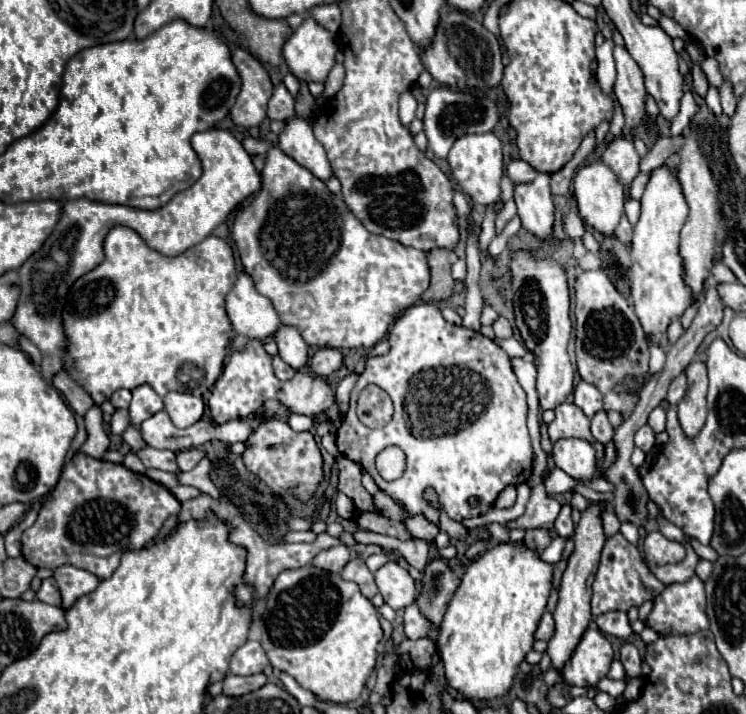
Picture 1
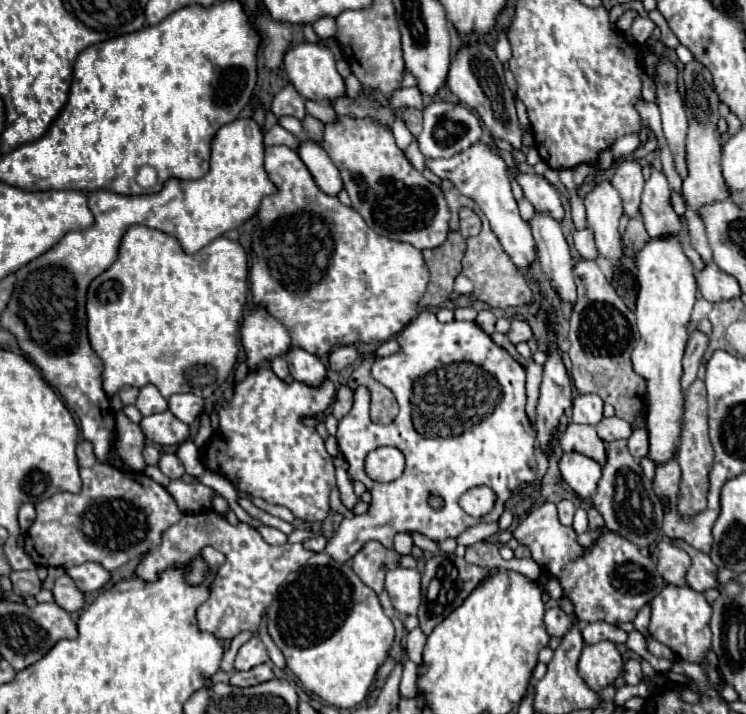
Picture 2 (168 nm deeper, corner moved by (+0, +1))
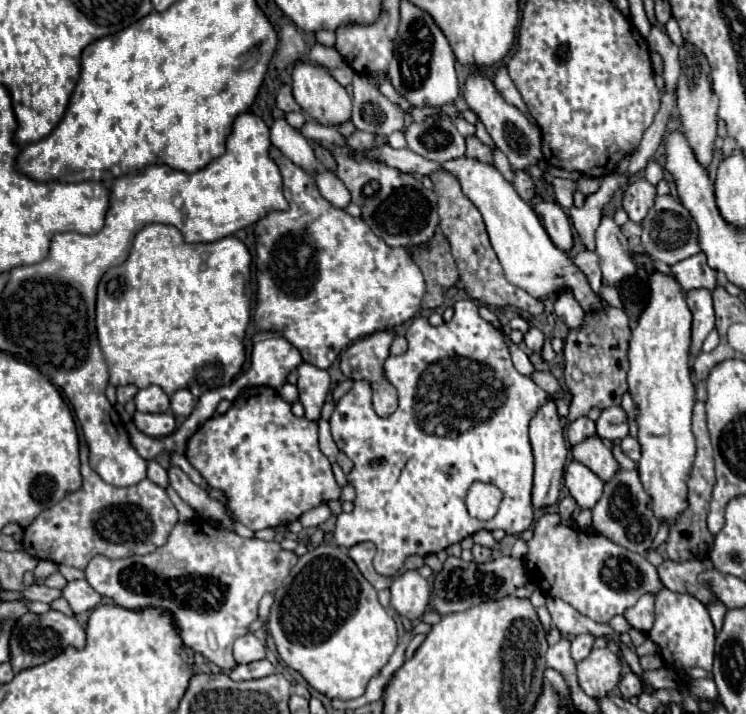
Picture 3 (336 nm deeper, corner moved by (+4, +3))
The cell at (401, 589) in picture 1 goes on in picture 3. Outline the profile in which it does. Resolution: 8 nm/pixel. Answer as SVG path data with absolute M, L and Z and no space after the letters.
M408 570L404 574L394 576L390 586L392 598L390 604L394 610L408 620L420 620L428 606L428 580L422 578L416 570Z

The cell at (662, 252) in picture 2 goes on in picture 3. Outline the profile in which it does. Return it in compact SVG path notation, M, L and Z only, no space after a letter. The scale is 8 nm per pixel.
M654 270L650 274L650 298L646 308L642 310L636 328L630 336L630 348L628 348L628 386L630 396L638 408L638 442L642 446L642 458L638 462L640 480L646 488L646 492L652 496L652 510L660 520L666 520L672 524L676 516L684 510L686 504L686 480L688 472L692 468L692 456L696 452L694 436L690 430L692 424L692 406L694 406L694 384L690 380L690 366L688 366L688 350L690 350L690 322L692 314L686 304L686 294L676 282L676 278L670 272Z

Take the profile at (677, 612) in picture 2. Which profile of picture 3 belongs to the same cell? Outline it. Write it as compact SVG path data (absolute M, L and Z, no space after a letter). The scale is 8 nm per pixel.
M662 588L656 594L656 620L648 638L658 644L664 666L676 672L682 672L692 666L702 666L712 670L714 660L714 626L708 616L706 606L690 594L678 594L668 588Z

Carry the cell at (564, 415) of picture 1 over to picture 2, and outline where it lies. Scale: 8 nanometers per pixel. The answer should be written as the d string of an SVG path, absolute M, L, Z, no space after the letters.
M570 422L566 432L560 436L558 446L564 452L580 452L580 454L596 460L600 466L604 466L604 462L606 462L606 450L604 450L604 444L598 438L594 426Z

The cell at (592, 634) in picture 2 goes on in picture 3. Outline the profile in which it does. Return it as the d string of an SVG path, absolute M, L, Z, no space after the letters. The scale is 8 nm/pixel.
M578 634L572 640L572 658L576 662L580 662L584 656L588 656L590 650L594 648L594 640L596 640L596 636L592 636L592 634Z

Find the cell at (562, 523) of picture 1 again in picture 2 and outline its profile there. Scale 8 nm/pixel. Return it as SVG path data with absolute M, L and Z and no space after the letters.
M560 500L558 502L558 516L560 516L562 524L570 526L572 518L574 518L574 512L576 512L576 508L574 508L574 504L570 500Z

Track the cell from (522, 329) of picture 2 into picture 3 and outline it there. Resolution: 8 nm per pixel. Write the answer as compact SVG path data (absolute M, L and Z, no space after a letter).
M530 326L530 330L524 334L524 344L526 344L530 350L540 352L540 350L542 350L542 344L544 344L544 334L542 334L536 326Z

